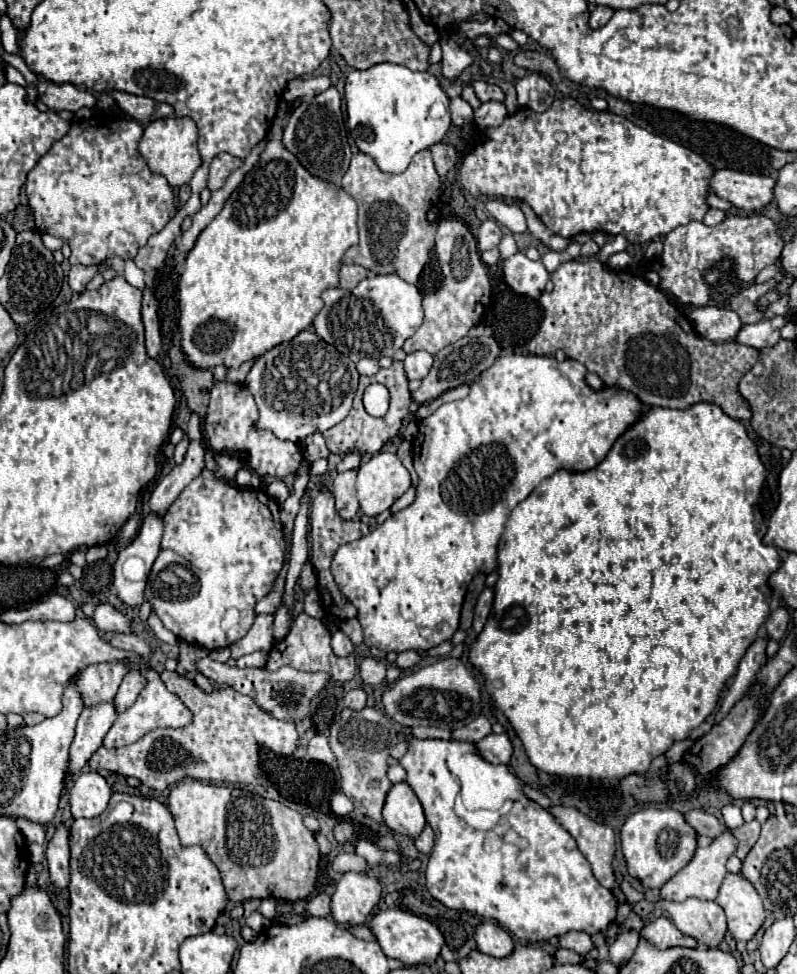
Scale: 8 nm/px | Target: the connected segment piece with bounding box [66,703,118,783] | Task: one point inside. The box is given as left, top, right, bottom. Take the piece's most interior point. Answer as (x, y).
(94, 722)

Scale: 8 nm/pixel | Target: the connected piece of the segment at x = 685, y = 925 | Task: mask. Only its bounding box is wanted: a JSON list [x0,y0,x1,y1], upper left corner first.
[660,899,726,947]

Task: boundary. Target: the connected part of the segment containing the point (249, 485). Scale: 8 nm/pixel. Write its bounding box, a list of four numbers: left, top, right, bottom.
[236,469,262,489]

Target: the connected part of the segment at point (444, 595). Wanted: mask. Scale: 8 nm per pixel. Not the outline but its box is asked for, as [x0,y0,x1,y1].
[332,355,644,653]

